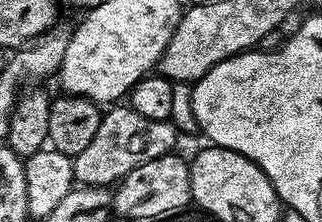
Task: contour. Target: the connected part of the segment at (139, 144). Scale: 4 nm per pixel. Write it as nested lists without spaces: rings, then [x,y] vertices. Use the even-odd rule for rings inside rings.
[[[110,107],[102,114],[100,131],[76,155],[72,160],[74,163],[74,179],[79,186],[96,185],[99,187],[110,187],[122,180],[140,163],[148,163],[148,159],[160,159],[160,155],[175,152],[179,130],[175,129],[170,121],[153,121],[144,119],[135,109],[129,107]]]

